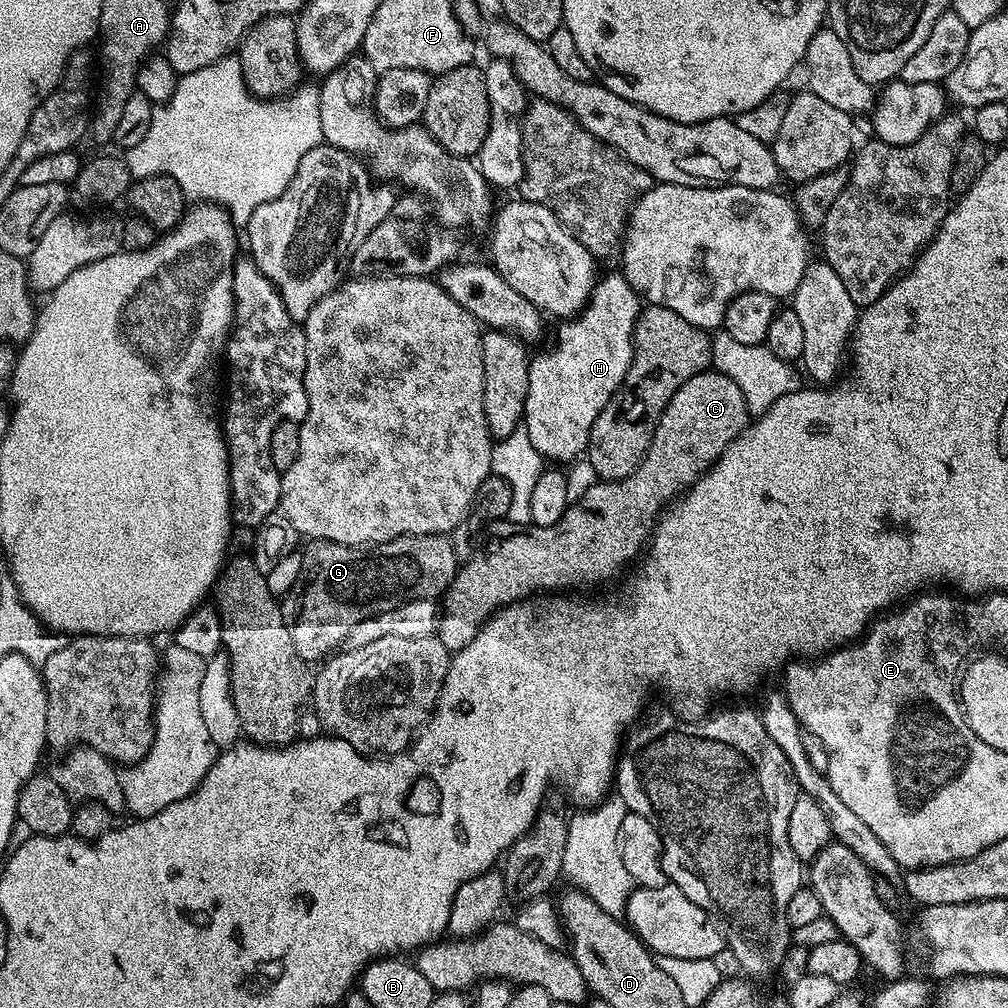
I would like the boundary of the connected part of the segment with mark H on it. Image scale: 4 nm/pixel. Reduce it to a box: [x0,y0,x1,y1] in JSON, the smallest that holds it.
[522,274,642,461]

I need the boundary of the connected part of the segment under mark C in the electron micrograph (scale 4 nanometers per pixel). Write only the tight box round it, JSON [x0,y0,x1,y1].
[435,370,749,654]

